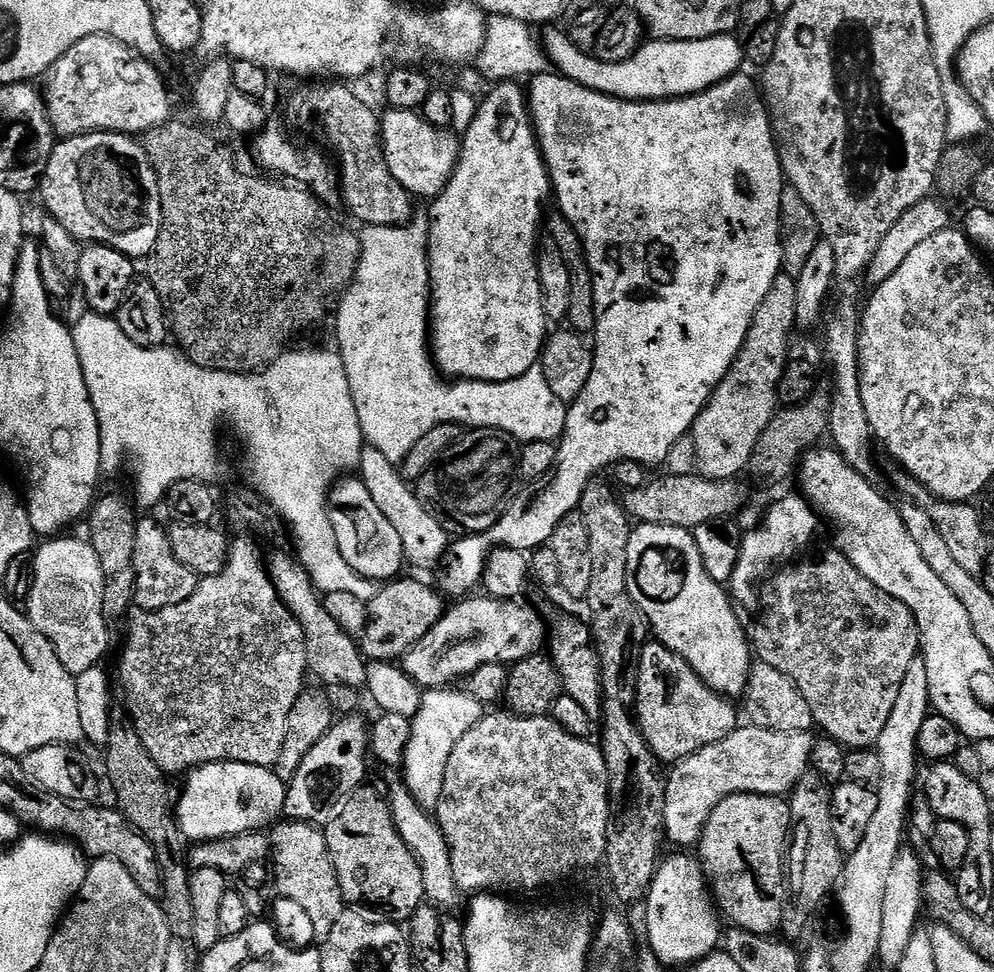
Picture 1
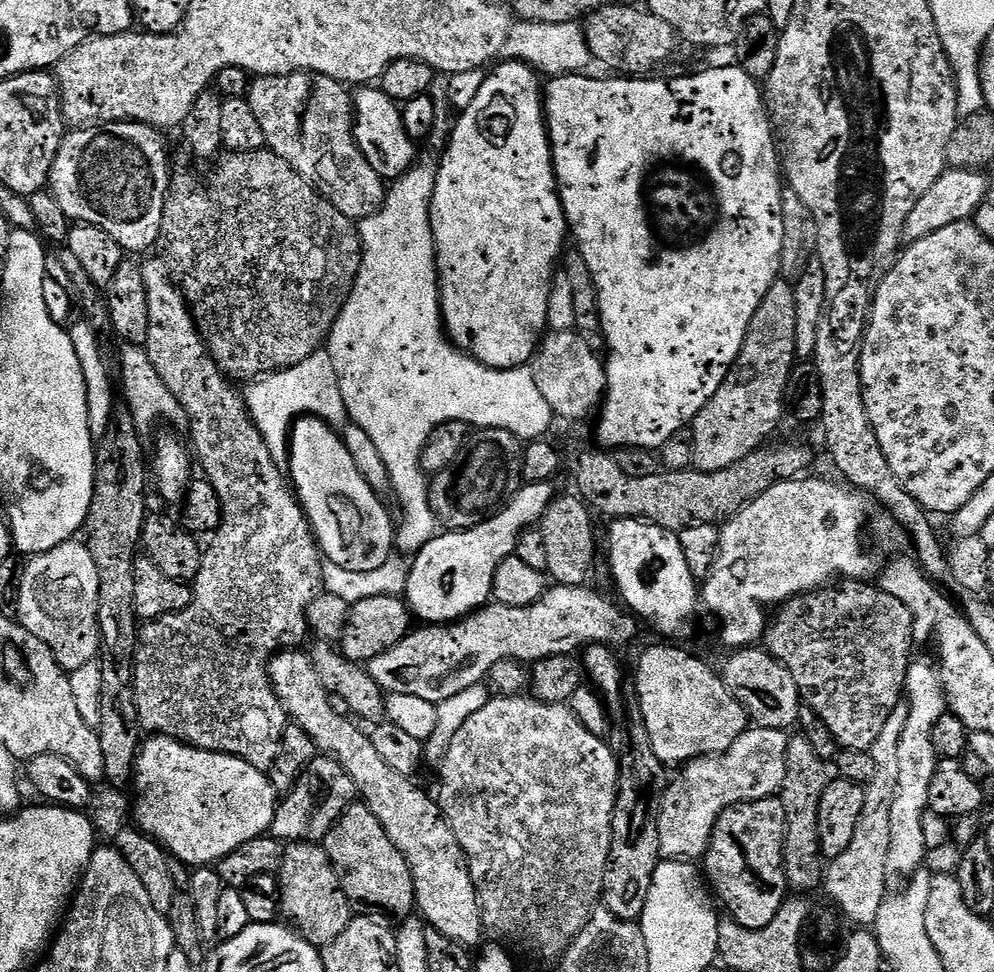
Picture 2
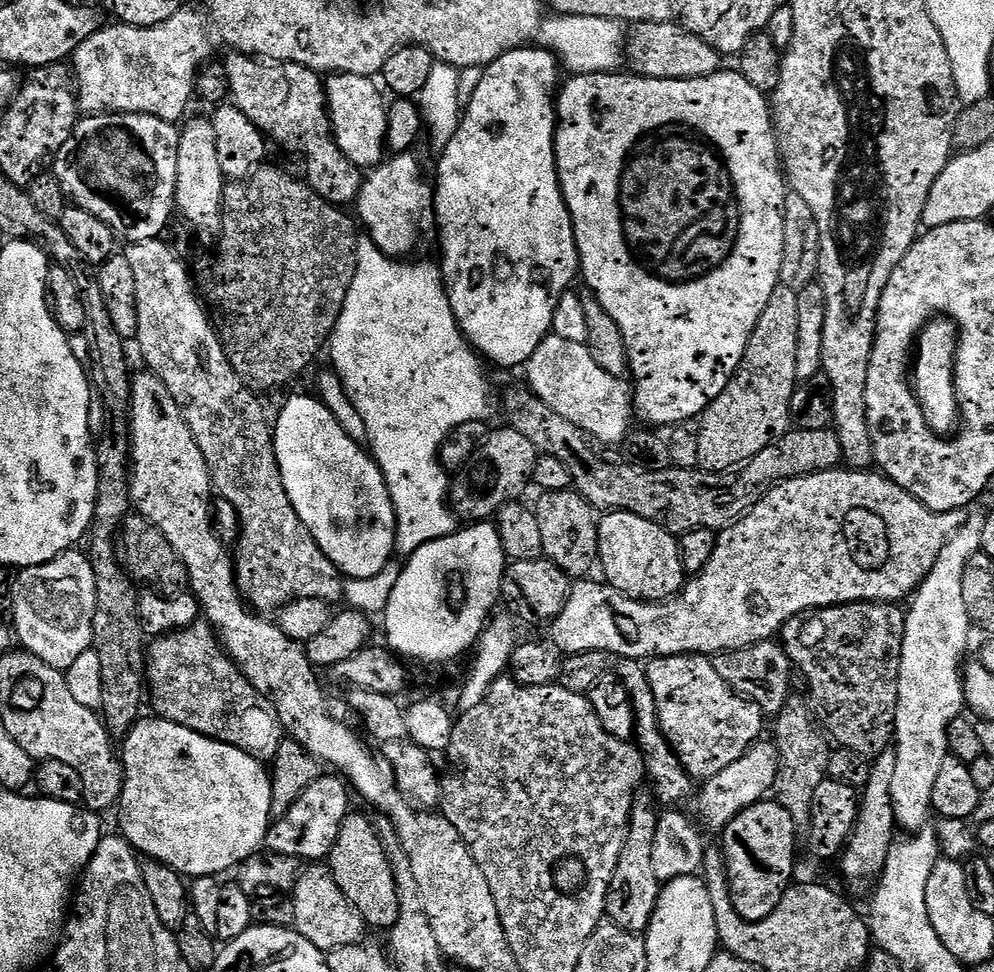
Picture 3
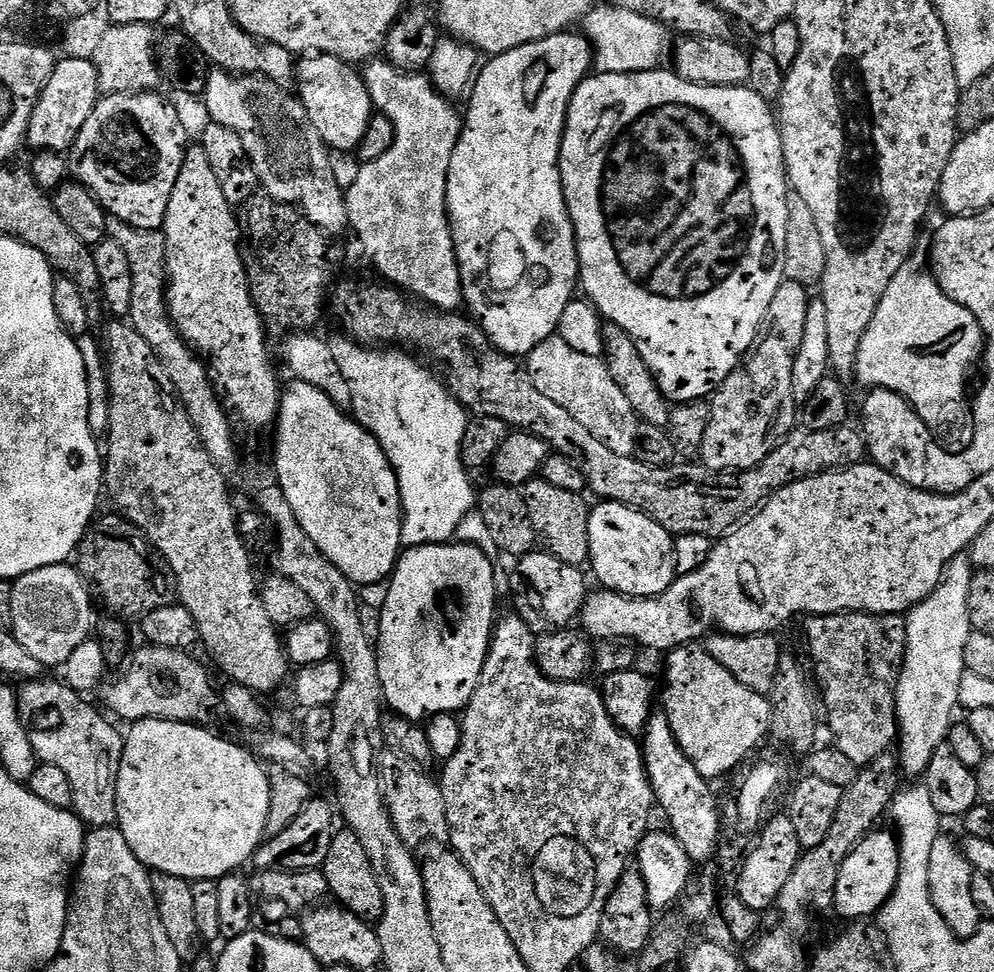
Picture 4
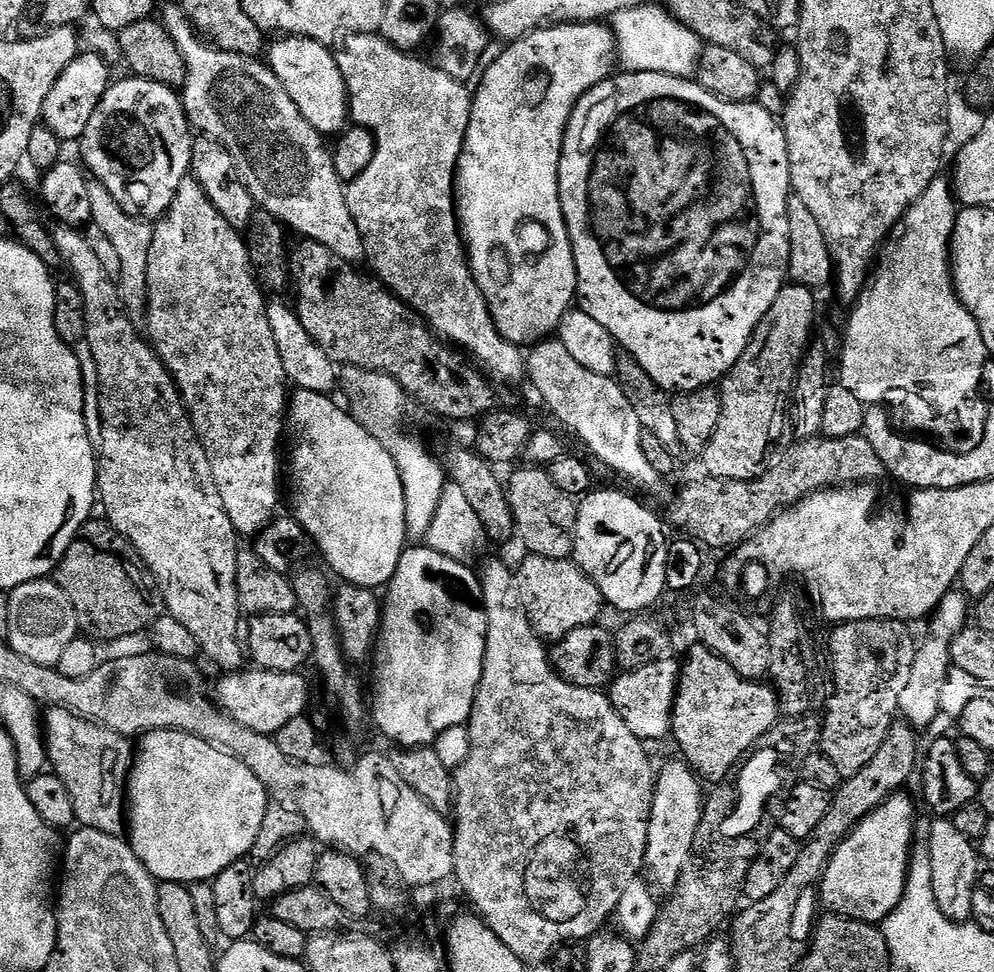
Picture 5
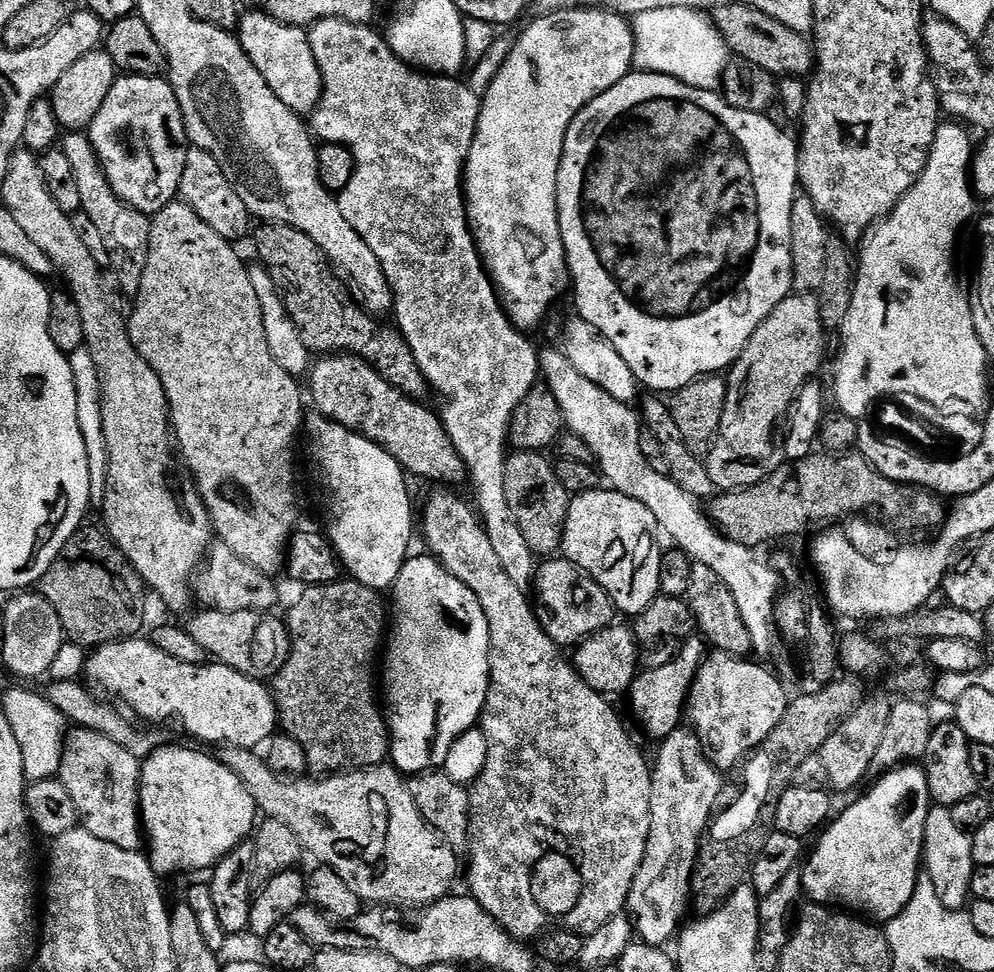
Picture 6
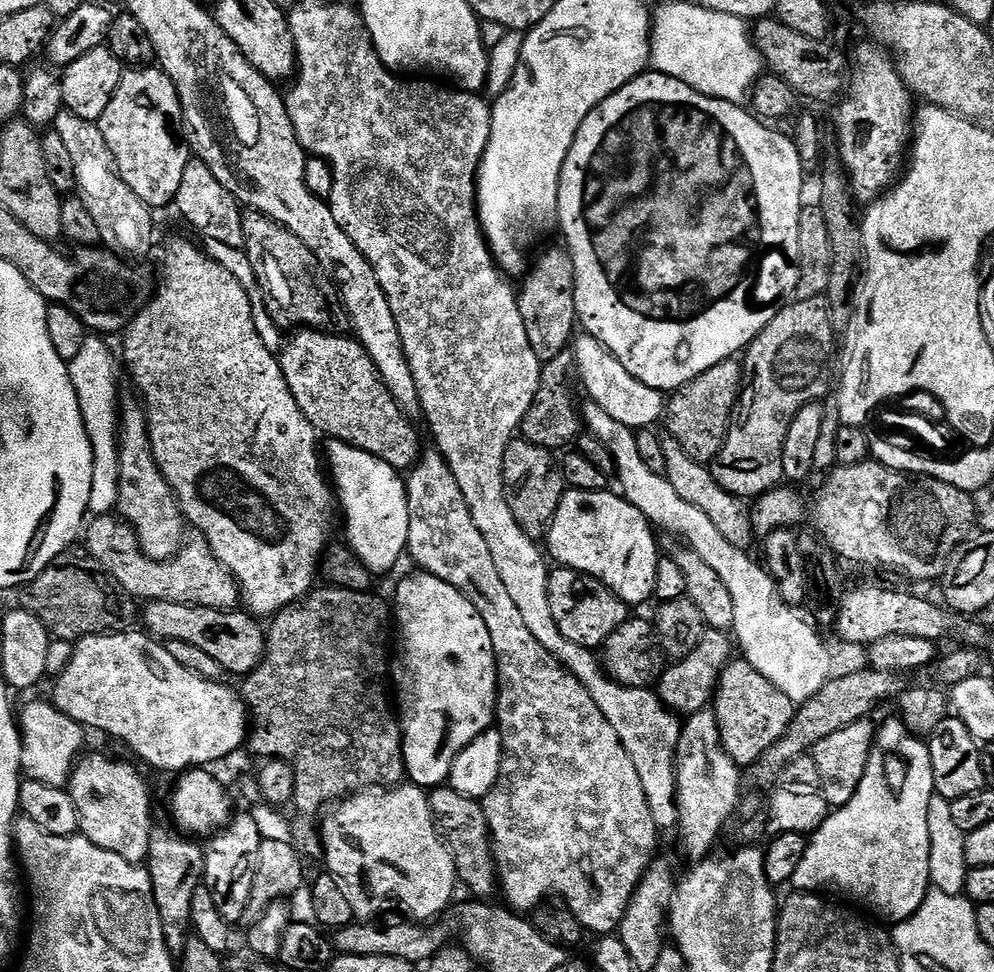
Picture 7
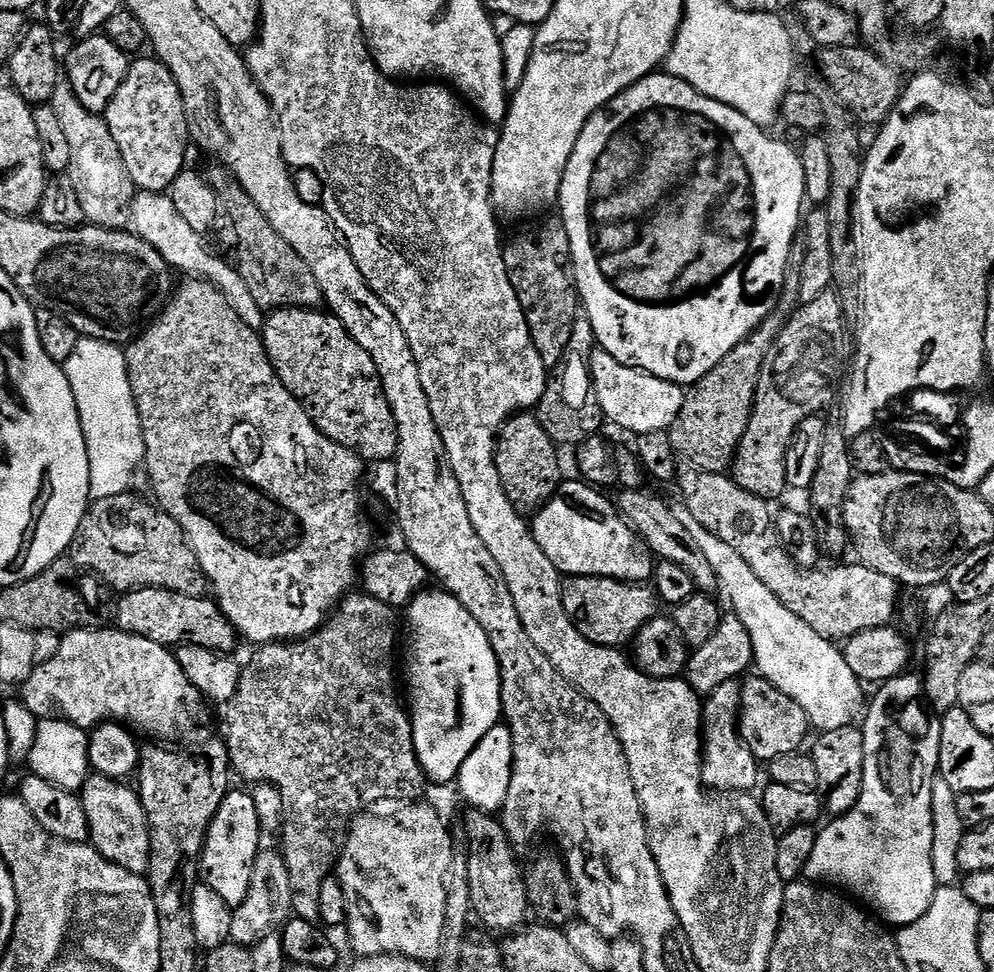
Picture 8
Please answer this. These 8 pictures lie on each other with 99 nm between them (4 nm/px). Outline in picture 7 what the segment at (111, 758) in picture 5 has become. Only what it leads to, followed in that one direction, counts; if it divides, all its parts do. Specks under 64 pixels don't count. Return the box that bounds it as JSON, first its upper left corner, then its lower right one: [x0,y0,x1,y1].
[66,755,154,865]

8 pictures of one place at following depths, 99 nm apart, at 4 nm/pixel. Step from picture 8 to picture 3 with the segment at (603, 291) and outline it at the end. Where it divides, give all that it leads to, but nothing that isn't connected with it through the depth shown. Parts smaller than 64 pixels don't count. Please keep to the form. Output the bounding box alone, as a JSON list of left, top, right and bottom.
[556,70,786,426]

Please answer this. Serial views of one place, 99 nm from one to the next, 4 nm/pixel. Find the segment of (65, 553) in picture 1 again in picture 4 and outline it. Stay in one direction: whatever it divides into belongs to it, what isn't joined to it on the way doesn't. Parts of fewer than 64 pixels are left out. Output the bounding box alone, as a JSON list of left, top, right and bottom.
[11,562,94,669]

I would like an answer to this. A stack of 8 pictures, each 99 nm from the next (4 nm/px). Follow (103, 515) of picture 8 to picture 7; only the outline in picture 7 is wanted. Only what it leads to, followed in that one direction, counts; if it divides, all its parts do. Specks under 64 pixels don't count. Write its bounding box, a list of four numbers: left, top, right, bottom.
[87,514,242,610]

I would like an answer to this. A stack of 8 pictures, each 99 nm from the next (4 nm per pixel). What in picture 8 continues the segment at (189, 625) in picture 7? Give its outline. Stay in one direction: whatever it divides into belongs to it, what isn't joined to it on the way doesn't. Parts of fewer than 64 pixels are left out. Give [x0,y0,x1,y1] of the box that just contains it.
[114,588,238,654]

